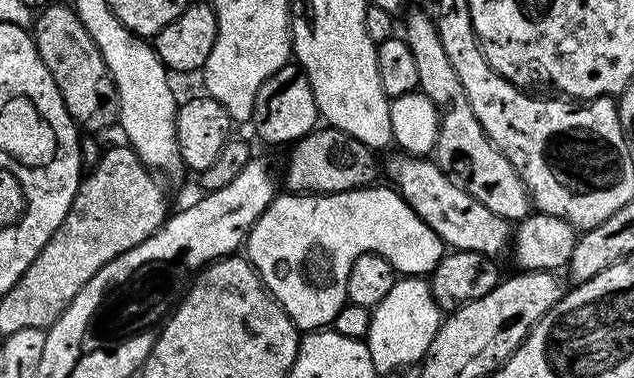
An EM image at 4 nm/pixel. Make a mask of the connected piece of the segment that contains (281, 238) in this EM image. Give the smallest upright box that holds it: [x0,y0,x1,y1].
[244,184,444,332]

